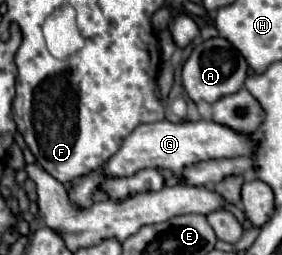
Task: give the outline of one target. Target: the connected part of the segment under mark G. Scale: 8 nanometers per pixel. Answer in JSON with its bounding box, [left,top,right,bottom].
[69,120,255,208]

